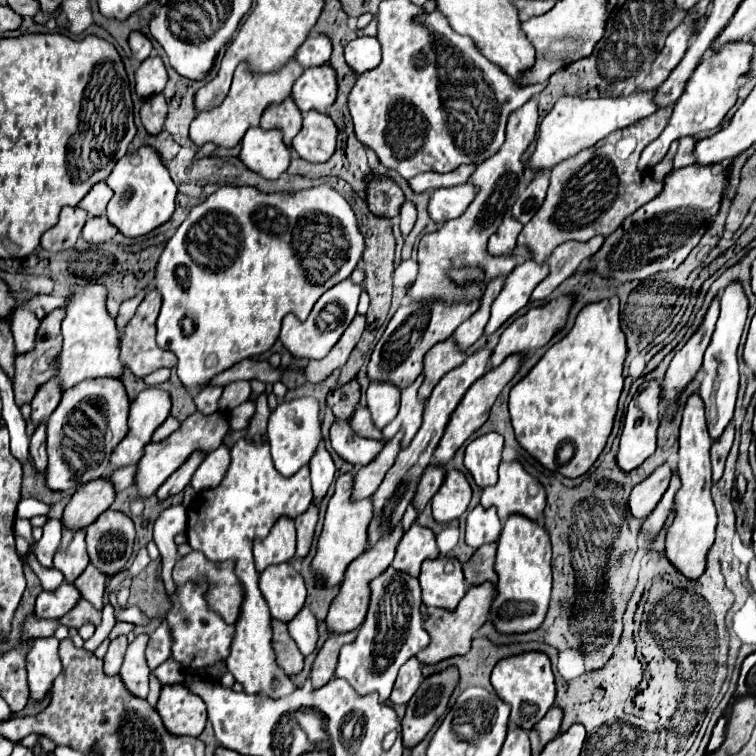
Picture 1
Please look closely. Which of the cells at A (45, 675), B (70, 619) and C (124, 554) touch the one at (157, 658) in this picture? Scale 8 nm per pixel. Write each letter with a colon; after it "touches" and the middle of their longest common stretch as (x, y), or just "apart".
A: apart
B: apart
C: apart

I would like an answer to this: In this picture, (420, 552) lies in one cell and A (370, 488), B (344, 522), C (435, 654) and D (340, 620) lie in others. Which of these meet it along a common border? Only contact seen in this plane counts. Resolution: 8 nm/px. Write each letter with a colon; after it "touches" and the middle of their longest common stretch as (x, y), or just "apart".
A: apart
B: apart
C: apart
D: touches (396, 548)

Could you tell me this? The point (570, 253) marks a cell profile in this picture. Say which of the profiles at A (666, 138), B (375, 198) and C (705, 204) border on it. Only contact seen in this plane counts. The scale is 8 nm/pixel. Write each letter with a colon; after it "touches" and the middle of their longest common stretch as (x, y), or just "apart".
A: apart
B: apart
C: touches (599, 248)

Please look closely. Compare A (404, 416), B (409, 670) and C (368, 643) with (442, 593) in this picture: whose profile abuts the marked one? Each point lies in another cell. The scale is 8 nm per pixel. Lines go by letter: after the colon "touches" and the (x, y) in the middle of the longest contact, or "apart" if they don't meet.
A: apart
B: apart
C: touches (420, 591)

